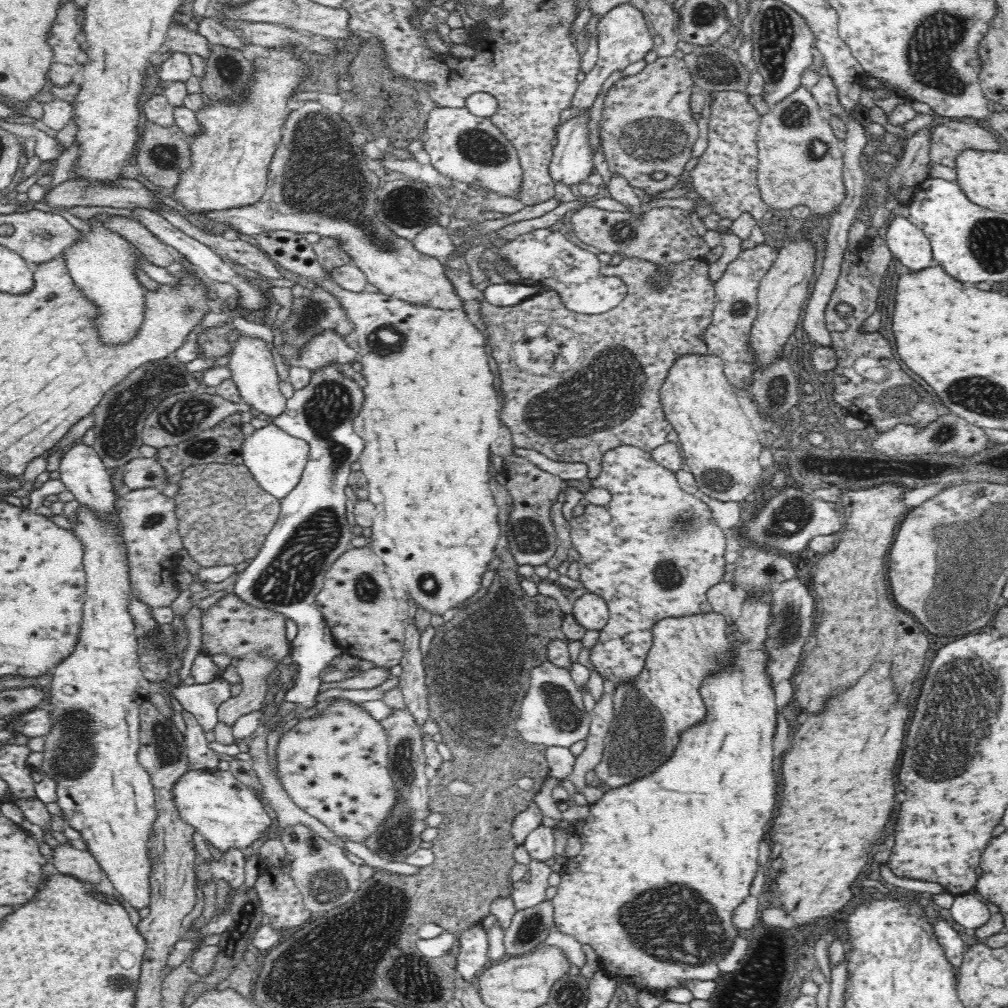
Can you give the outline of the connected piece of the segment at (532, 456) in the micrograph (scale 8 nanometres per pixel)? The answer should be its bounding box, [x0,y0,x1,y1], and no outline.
[515,448,588,480]

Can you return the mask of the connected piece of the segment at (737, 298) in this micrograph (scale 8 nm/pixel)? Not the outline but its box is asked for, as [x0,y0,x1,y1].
[703,242,774,390]

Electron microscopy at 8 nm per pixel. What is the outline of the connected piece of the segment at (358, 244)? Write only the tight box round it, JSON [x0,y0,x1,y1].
[208,102,460,308]

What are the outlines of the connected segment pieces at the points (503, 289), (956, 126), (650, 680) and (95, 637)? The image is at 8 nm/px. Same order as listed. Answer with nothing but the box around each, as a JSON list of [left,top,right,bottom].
[[483,282,541,306],[928,120,998,167],[595,611,732,788],[36,507,156,910]]

